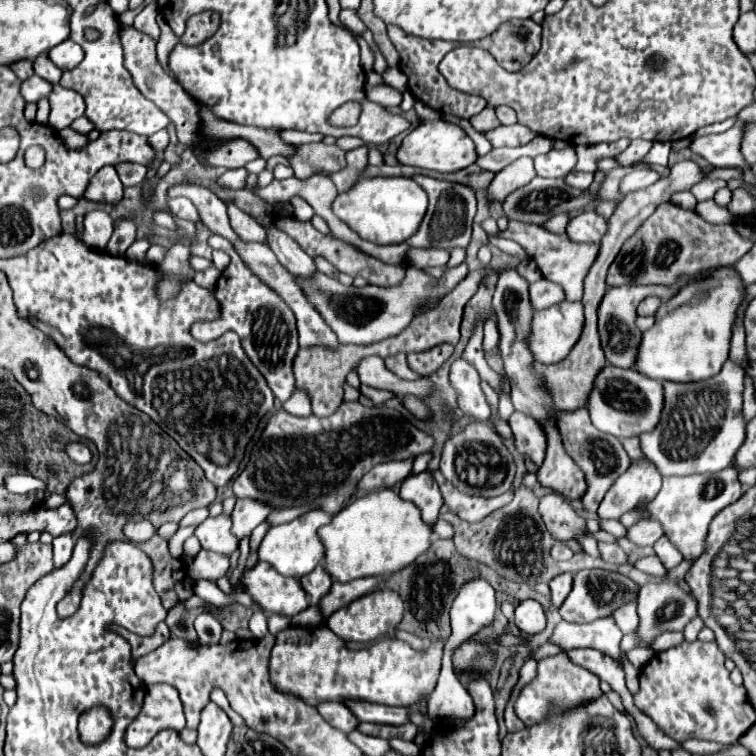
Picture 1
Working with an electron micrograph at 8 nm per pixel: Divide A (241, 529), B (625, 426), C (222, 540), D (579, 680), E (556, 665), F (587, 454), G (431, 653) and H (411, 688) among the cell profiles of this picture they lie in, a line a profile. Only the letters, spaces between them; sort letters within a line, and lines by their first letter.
A
B
C
D E
F
G H

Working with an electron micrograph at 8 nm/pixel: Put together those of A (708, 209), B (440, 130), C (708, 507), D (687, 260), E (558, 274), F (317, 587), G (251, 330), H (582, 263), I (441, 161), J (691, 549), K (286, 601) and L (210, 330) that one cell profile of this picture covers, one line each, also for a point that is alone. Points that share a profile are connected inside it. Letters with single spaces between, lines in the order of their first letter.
A
B I
C J
D
E H
F
G L
K

